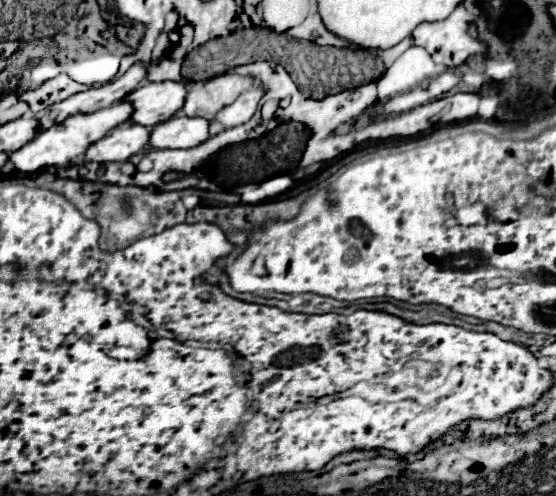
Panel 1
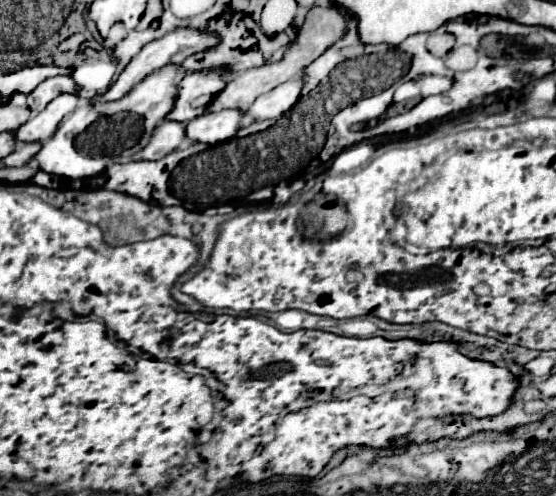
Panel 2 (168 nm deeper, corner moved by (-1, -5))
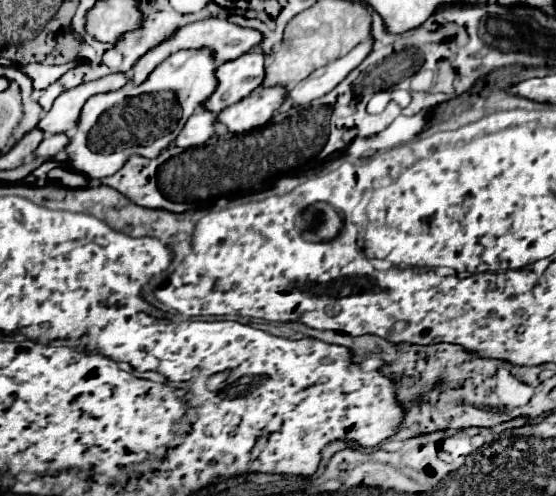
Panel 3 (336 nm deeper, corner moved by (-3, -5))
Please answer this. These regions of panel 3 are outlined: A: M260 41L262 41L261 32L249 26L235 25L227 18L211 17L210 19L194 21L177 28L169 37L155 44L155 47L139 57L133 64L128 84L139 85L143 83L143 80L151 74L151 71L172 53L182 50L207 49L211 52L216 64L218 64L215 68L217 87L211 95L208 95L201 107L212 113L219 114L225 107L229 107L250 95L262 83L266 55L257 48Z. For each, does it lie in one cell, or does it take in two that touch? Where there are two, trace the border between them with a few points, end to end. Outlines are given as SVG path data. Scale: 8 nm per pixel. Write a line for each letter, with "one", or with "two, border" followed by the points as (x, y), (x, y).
A: two, border (256, 47), (237, 56), (218, 65)

